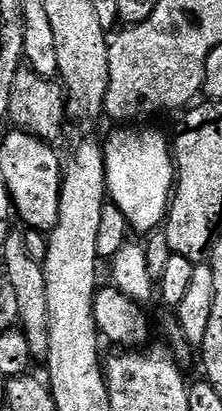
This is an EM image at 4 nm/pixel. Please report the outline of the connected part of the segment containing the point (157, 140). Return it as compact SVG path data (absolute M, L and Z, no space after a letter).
M117 127L110 135L109 142L104 142L105 183L108 200L117 205L119 211L123 211L123 215L129 221L130 230L137 232L138 229L139 232L145 233L144 235L149 235L164 222L169 212L169 203L177 184L177 167L168 136L165 138L157 129L137 128L141 127Z

